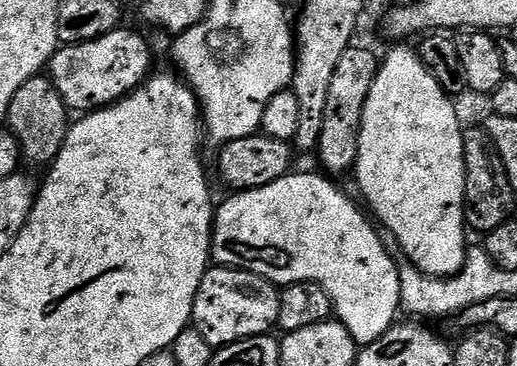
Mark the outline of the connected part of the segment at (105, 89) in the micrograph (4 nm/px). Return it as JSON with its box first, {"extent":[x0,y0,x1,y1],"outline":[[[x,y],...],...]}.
{"extent":[48,26,152,114],"outline":[[[120,26],[112,34],[104,34],[104,38],[59,47],[50,59],[48,75],[67,109],[74,114],[85,114],[115,104],[145,84],[152,72],[150,61],[147,37]]]}

